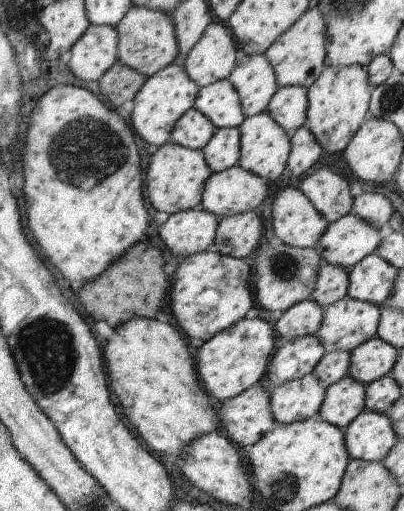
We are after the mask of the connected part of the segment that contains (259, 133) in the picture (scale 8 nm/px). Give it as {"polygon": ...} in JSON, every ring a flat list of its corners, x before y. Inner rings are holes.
{"polygon":[[267,112,247,117,238,129,241,133,241,158,238,162,240,167,268,180,277,180,283,174,283,170,288,167,286,164,291,150,290,134,279,126]]}

